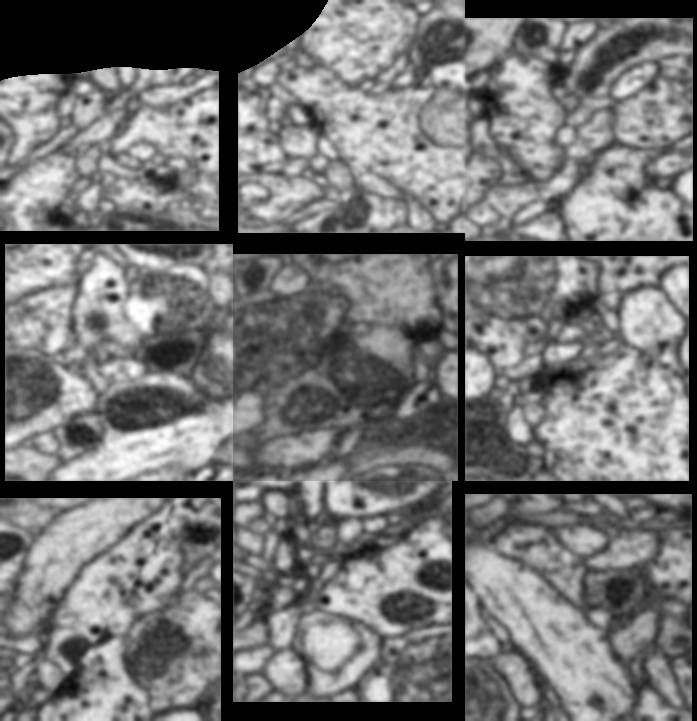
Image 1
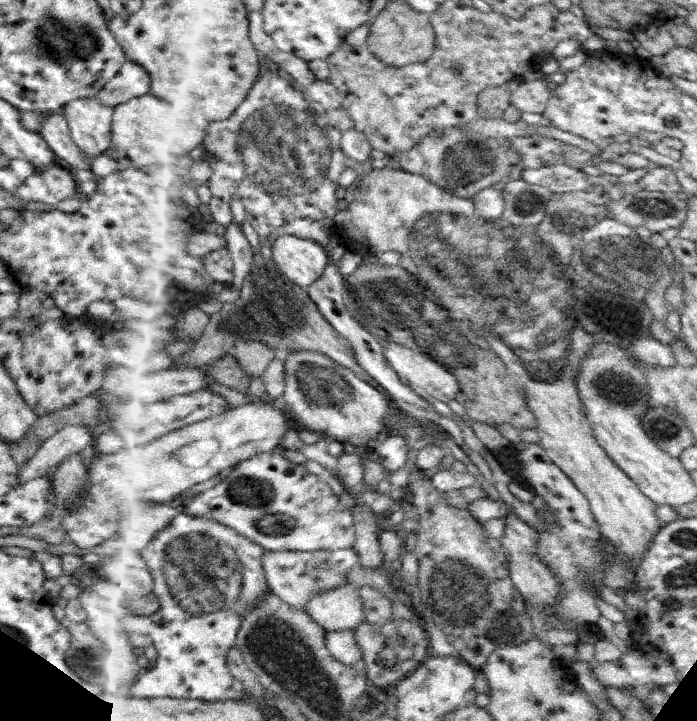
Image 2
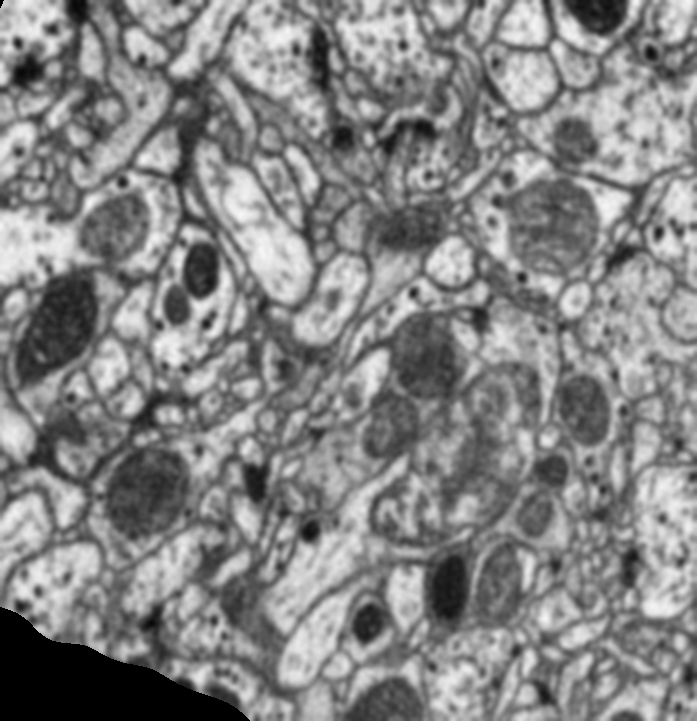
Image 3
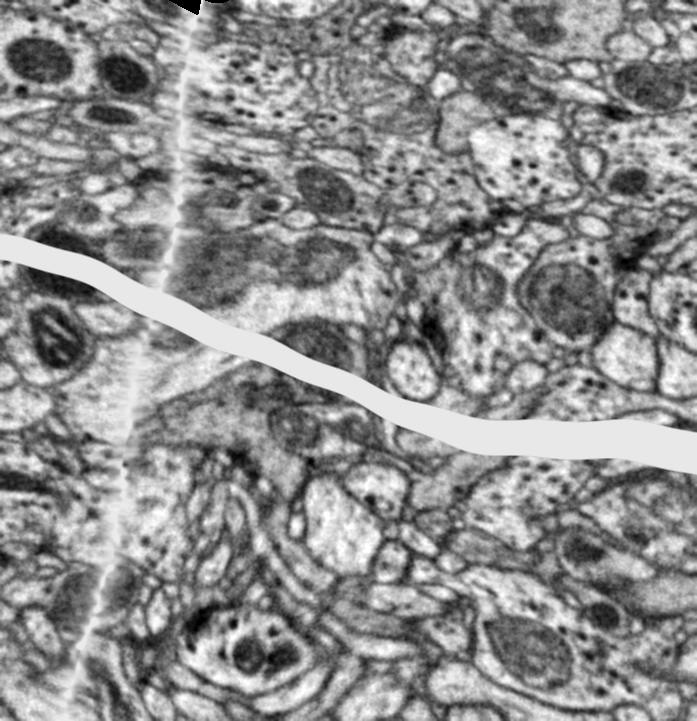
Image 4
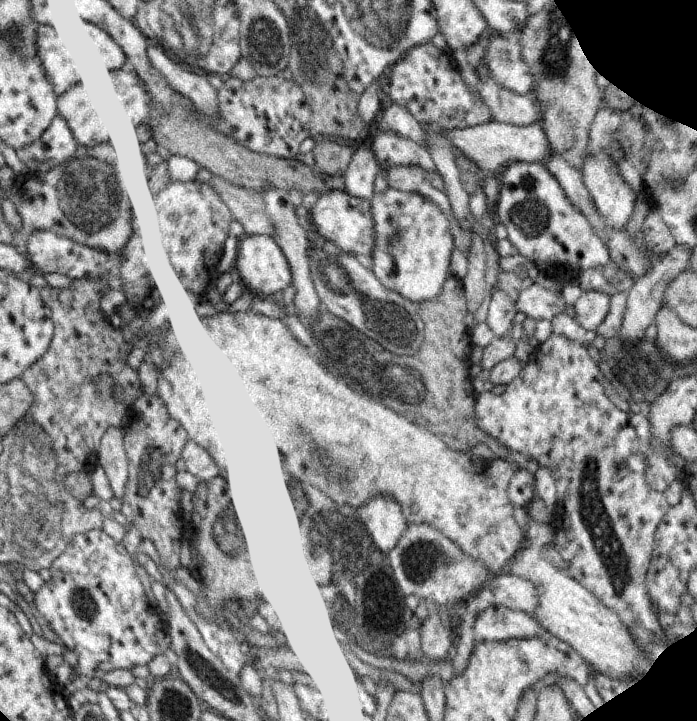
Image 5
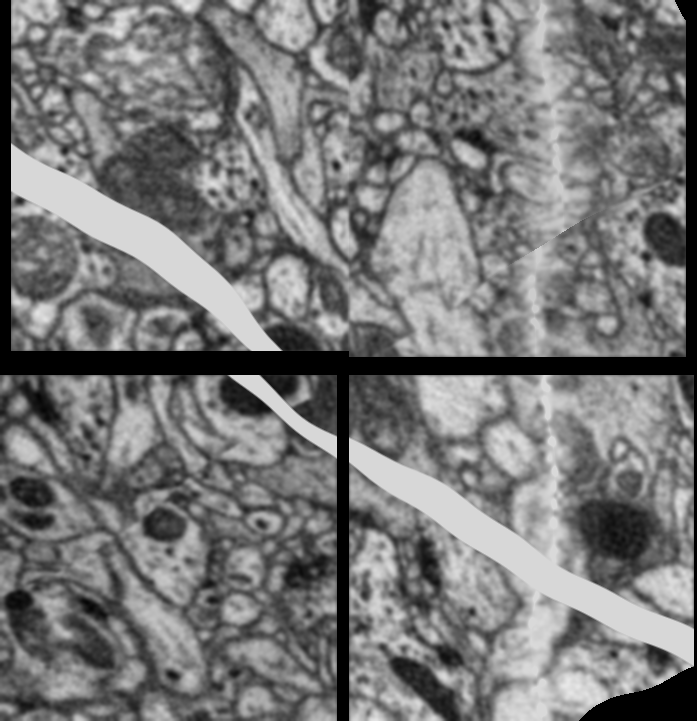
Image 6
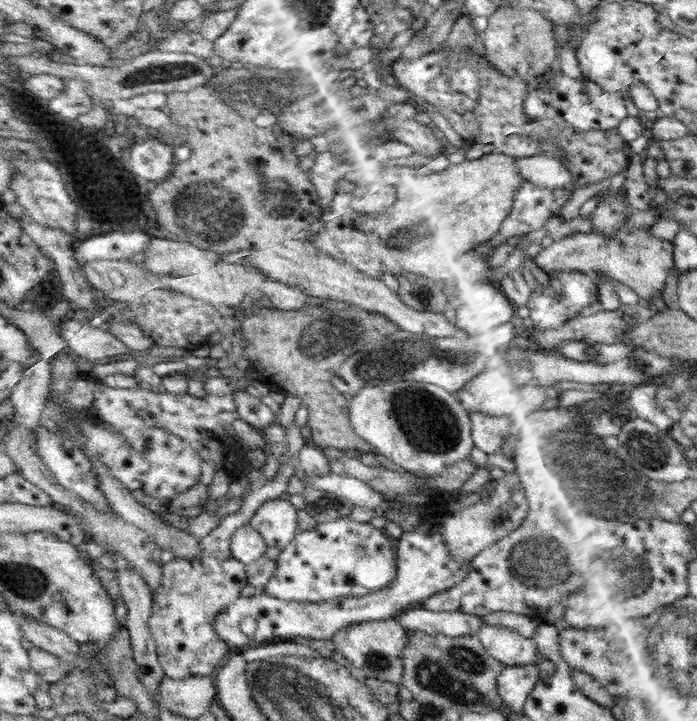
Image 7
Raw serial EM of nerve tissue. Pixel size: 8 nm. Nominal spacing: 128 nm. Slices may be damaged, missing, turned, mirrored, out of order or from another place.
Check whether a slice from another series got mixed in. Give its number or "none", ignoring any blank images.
none

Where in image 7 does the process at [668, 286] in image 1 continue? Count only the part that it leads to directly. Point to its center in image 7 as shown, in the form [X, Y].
[689, 253]

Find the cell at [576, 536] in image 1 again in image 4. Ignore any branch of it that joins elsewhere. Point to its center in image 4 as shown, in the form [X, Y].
[420, 544]

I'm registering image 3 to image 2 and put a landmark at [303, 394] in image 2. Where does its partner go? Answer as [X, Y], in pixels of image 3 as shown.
[312, 293]

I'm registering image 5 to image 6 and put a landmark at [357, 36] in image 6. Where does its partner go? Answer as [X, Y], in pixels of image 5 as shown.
[62, 208]

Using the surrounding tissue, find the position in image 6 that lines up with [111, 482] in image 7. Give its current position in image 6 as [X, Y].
[361, 692]

